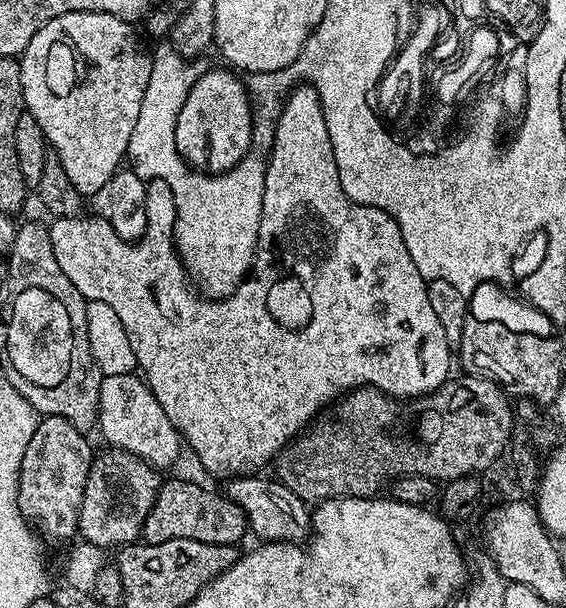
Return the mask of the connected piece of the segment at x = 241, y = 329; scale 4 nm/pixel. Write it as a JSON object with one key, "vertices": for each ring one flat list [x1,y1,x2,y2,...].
{"vertices":[[309,83,299,84,297,88,285,98,283,111,281,115,278,116,278,124,274,126,274,143,269,146,268,153,270,153,270,157,268,156,268,160,266,161,264,203,262,204,262,218,260,219,260,231,258,232,258,256,254,262,252,275,247,276,246,280,239,285,237,291,230,297,207,299,199,295,192,288,191,282,186,276,186,268,182,265,182,260,178,258,177,249,174,248,174,224,177,219,176,203,174,202,174,196,166,181,151,181,147,184,146,214,148,215,148,227,146,228,146,233,139,241,127,243,121,241,118,237,111,236,109,238,110,241,104,242,103,245,98,245,98,221,94,217,86,217,87,215,60,217,51,220,49,222,51,225,48,225,50,242,54,248,54,254,56,255,56,263,60,263,60,271,64,271,64,275,68,275,68,283,72,283,72,287,76,287,76,291,80,296,86,298,87,302,99,301,100,303,108,303,108,307,112,307,112,311,116,311,116,315,120,318,120,323,124,323,124,331,128,331,128,343,132,343,132,351,136,351,136,359,138,360,138,369,140,370,141,376,144,378,146,384,150,386,152,395,156,395,156,403,160,403,160,407,164,407,164,415,168,415,168,419,176,427,179,438,181,438,185,444,186,441,190,444,190,449,196,456,198,456,199,463,202,464,208,472,215,473,216,476,222,477,221,479,244,477,262,471,262,468,264,468,269,461,271,464,271,462,277,458,278,454,281,453,295,437,299,436,299,434,309,426,310,422,313,421,323,409,327,408,331,403,337,402,339,398,349,393,351,389,369,387,372,389,379,389,382,393,391,397,409,399,411,397,422,397,425,393,435,393,441,385,446,384,448,378,451,376,450,349,452,349,452,342,446,338,444,327,440,327,440,319,436,319,436,311,432,311,432,303,428,303,428,291,426,290,428,282,426,278,420,275,416,263,412,263,412,255,404,243,402,232,396,223,396,219,392,219,392,215,388,215,376,207,368,207,367,205,361,205,352,199,348,199,348,195,340,183,340,171,336,167,336,155,332,151,332,139,328,135,328,127,324,123,324,111,322,110,322,104,318,98,318,90,315,89,313,85]]}

